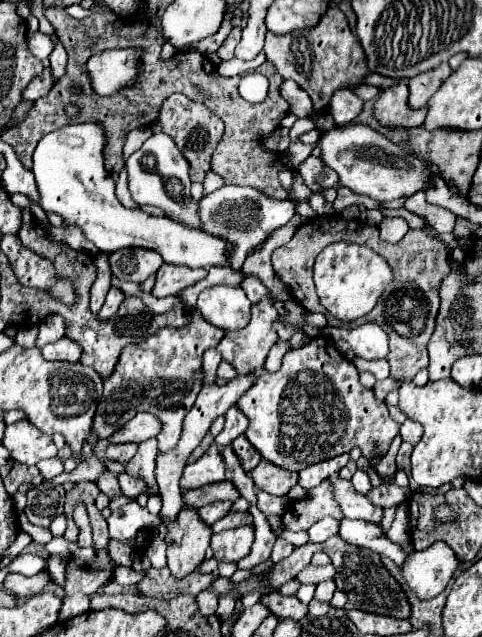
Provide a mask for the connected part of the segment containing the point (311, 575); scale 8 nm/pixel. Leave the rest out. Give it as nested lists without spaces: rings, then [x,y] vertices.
[[[308,565],[306,569],[302,569],[296,579],[300,579],[300,583],[320,583],[320,581],[328,581],[334,579],[334,567],[332,565],[324,565],[324,567],[316,567],[316,565]]]

